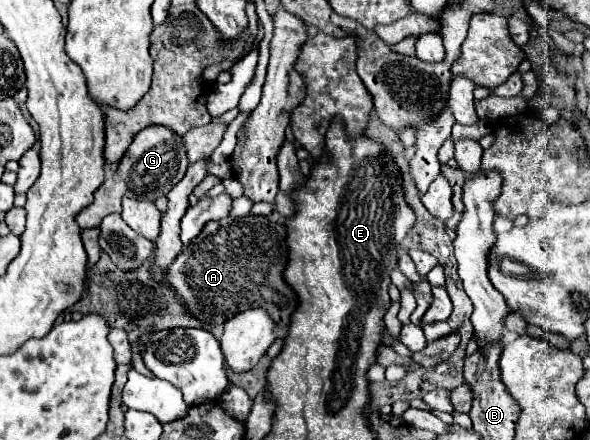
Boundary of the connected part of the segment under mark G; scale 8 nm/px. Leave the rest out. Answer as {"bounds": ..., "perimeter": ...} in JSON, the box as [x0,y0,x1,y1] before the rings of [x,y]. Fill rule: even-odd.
{"bounds":[77,127,189,229],"perimeter":[[[163,127],[143,129],[131,143],[131,149],[127,149],[127,153],[123,155],[123,161],[119,161],[117,173],[103,181],[103,185],[95,193],[95,201],[77,215],[77,225],[81,229],[97,227],[105,215],[121,213],[123,195],[135,199],[147,199],[147,201],[155,201],[157,197],[167,195],[171,187],[185,175],[189,165],[187,155],[183,153],[183,145],[179,145],[179,139],[181,139],[179,135]]]}

